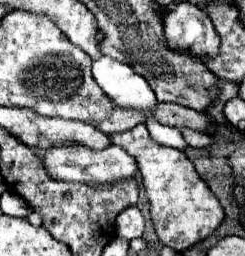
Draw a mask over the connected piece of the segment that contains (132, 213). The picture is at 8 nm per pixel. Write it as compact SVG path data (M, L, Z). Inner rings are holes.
M128 207L128 211L122 211L122 215L118 215L118 237L124 239L134 239L134 237L142 237L144 231L144 217L140 213L138 207Z

